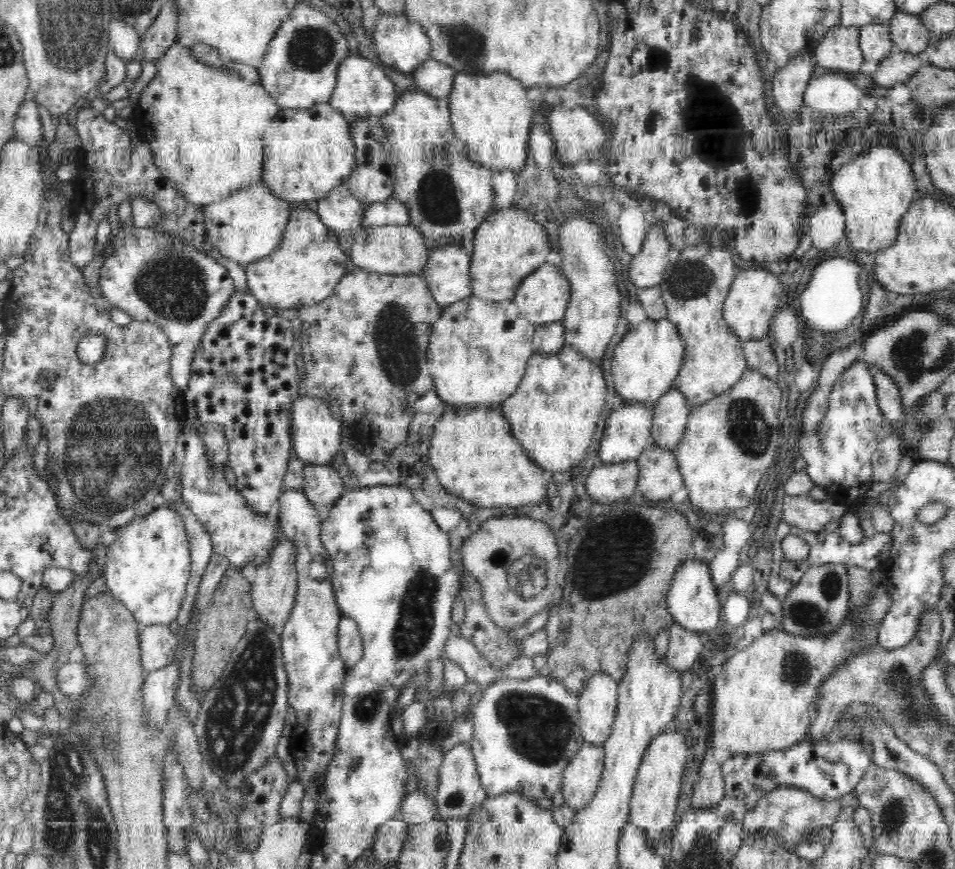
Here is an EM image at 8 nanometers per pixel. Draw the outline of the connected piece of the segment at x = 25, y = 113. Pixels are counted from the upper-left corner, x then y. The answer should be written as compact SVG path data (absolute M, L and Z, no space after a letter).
M28 97L17 109L13 125L18 139L31 145L43 146L43 128L38 115L38 104Z

